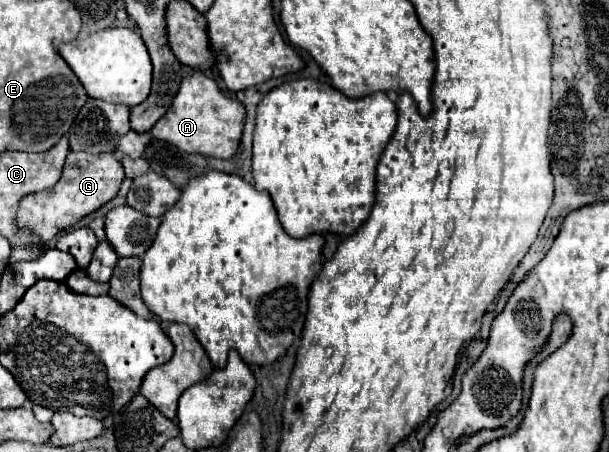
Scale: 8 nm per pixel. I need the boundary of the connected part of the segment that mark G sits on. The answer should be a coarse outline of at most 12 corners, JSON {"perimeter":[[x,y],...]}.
{"perimeter":[[69,153],[61,179],[25,197],[21,227],[49,243],[113,199],[115,153]]}

